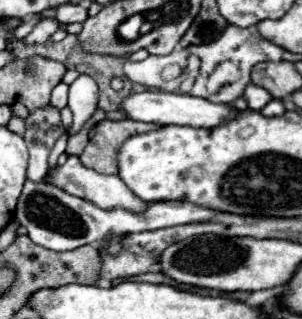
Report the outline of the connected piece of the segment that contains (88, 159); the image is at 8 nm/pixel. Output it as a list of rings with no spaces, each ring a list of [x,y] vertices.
[[[104,120],[98,124],[94,140],[88,142],[84,154],[80,154],[80,162],[86,168],[92,168],[102,174],[118,174],[118,152],[120,146],[136,134],[146,134],[158,130],[160,126],[136,120]]]

